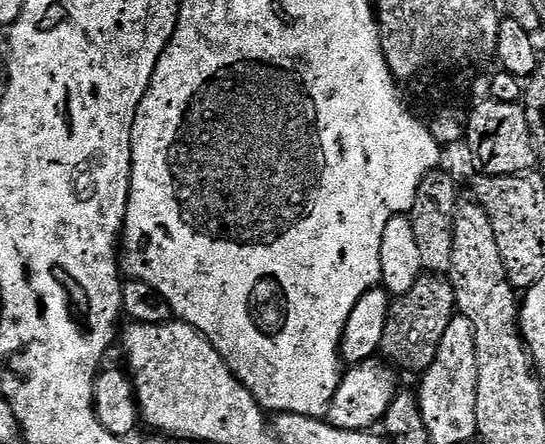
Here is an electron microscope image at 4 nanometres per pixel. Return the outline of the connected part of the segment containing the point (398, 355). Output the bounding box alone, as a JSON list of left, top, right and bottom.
[381,274,456,373]

